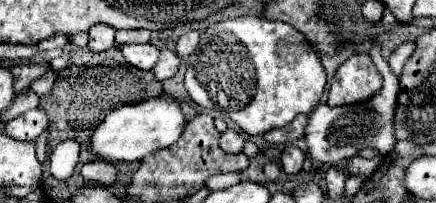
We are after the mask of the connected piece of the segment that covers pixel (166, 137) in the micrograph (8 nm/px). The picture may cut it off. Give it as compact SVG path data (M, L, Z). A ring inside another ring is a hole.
M168 97L148 99L136 105L122 105L108 113L104 121L94 129L88 149L96 159L102 161L142 161L154 151L170 147L186 125L186 117L180 111L178 103Z

